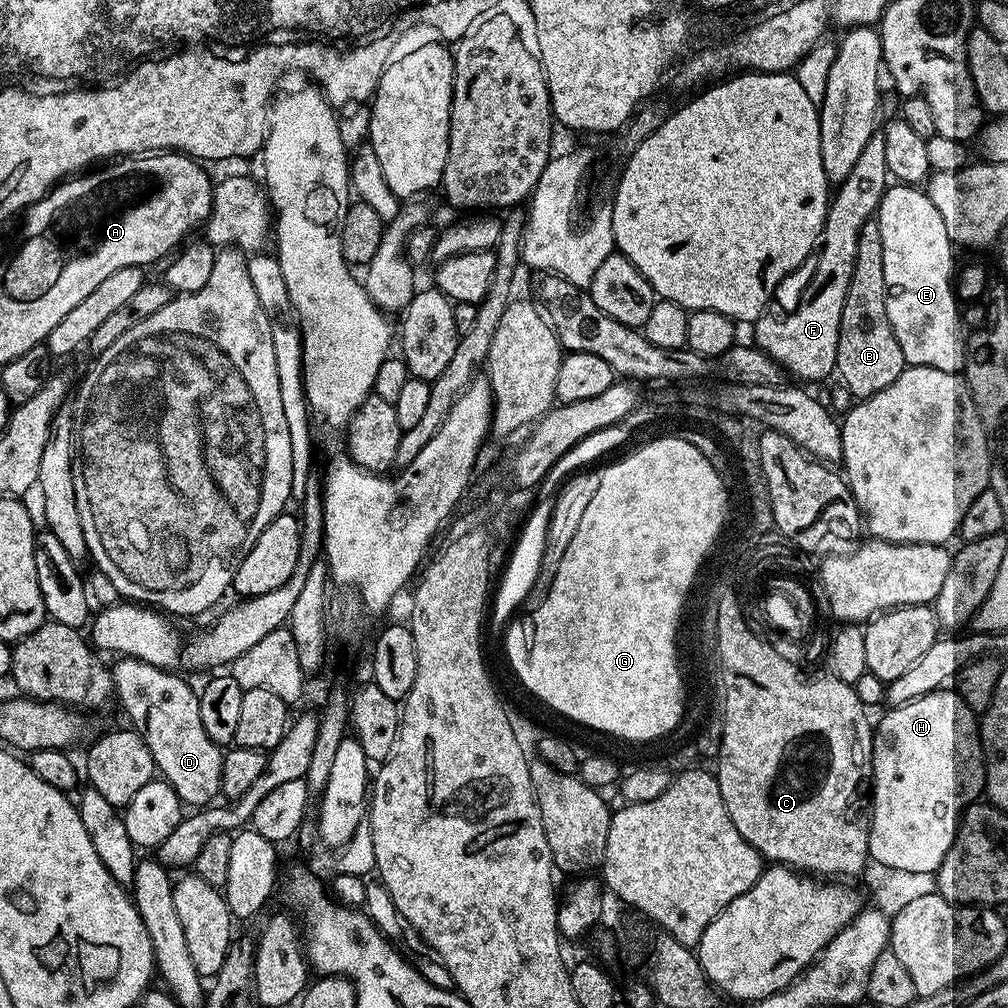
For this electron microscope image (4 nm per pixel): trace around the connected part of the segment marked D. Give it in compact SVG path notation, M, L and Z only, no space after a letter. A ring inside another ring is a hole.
M122 656L115 662L117 664L113 663L110 668L115 699L120 699L125 714L132 719L131 727L143 736L152 760L156 763L156 772L176 791L181 805L211 805L215 801L212 799L221 795L224 752L221 745L214 743L206 734L206 726L202 726L202 710L197 689L192 689L182 677L176 676L180 674L175 671L150 666L150 662L142 662L138 658Z

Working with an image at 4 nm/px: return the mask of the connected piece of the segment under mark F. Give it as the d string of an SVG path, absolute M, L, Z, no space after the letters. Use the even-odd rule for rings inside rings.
M865 154L858 158L858 162L854 162L854 170L850 170L845 180L839 181L837 188L840 189L837 192L835 189L831 197L828 213L820 231L818 255L815 257L816 269L813 270L812 277L809 278L808 285L805 286L804 293L796 304L796 309L786 313L785 316L765 314L755 321L755 347L768 352L770 358L774 358L774 362L778 362L789 377L797 376L800 380L824 380L836 371L842 306L846 302L846 290L850 290L850 278L854 274L854 258L858 258L858 234L862 234L862 226L866 226L866 222L877 215L880 200L886 191L885 173L881 171L878 164L876 169L876 164L870 157L871 155Z

